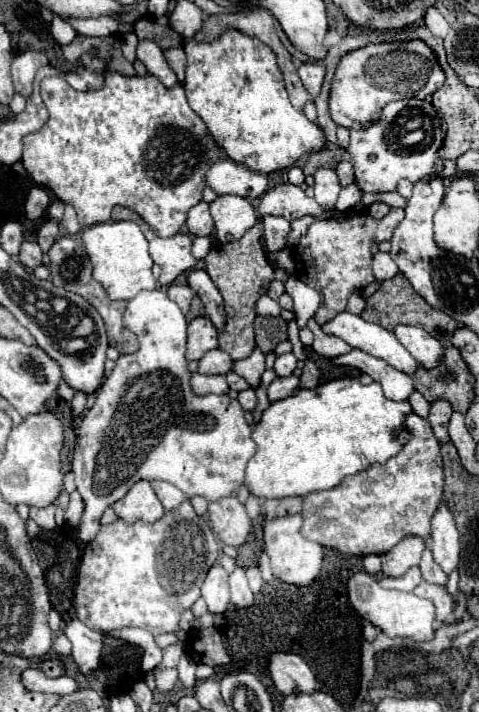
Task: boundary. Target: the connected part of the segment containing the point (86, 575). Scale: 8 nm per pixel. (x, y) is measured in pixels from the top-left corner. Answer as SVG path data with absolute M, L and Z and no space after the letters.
M189 502L181 504L181 508L173 512L167 512L161 520L153 524L137 522L133 526L127 526L123 520L115 520L113 524L101 526L99 534L87 544L83 552L75 590L77 618L97 632L127 626L145 628L155 636L163 632L175 632L179 630L181 614L189 610L193 602L201 596L199 588L217 558L219 544L207 522L193 512L193 506Z

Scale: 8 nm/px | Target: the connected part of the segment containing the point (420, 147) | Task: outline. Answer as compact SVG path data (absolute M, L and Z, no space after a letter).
M429 98L391 102L383 108L383 114L375 124L371 124L369 128L351 130L351 144L347 148L347 156L355 170L355 184L361 188L361 192L375 194L393 192L399 180L409 180L415 184L435 172L435 158L441 142L441 120Z

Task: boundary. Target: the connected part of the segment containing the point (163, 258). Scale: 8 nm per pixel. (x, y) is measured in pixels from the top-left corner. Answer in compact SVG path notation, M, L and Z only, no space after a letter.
M119 206L113 210L111 220L137 222L137 226L141 228L141 232L145 234L145 238L149 242L149 254L151 254L153 262L161 266L161 276L159 276L161 286L171 284L179 274L183 274L185 270L189 270L197 264L197 260L191 256L193 238L189 234L179 232L171 238L159 238L157 234L153 234L149 224L141 216L137 216L135 212L131 212L127 208L119 208Z

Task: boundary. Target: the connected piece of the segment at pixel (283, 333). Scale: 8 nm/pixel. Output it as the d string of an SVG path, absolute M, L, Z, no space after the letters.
M257 316L255 318L255 342L261 352L273 352L279 342L287 340L287 322L277 316Z

